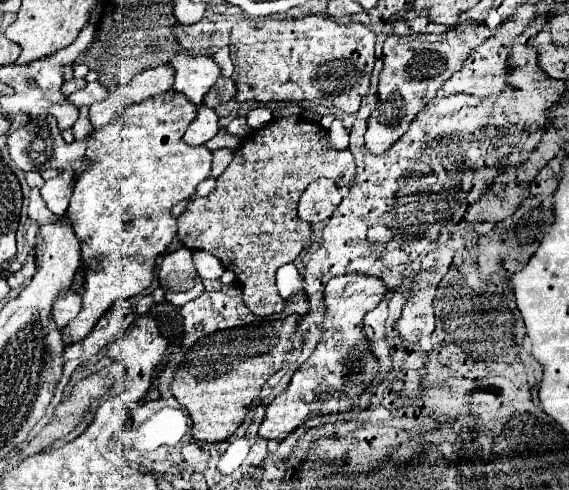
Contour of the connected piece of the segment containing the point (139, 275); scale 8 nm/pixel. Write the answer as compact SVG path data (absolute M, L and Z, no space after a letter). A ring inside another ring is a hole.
M167 91L139 105L131 105L123 117L115 117L111 123L97 129L97 133L89 139L85 157L91 165L77 177L67 209L71 227L81 243L81 261L85 269L83 309L79 317L63 329L65 343L85 339L111 305L135 297L151 285L157 265L155 261L167 251L175 237L175 219L171 215L173 205L195 195L197 185L211 177L213 153L205 145L191 147L183 141L183 135L195 117L197 107L185 95L177 91ZM153 165L165 165L165 175Z

